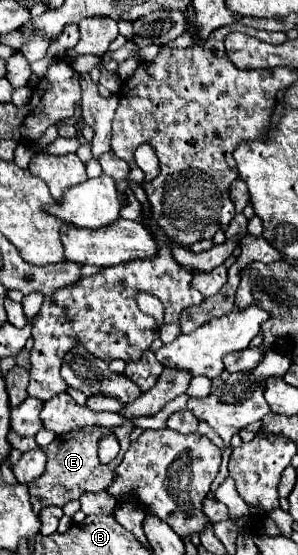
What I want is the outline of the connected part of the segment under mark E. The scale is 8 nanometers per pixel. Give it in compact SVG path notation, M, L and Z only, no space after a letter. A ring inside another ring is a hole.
M86 426L86 430L74 430L56 436L48 448L46 448L46 470L42 476L28 483L30 502L35 514L40 514L46 506L64 507L70 500L78 500L86 492L102 492L112 482L112 468L110 464L104 466L96 452L98 452L98 440L106 434L104 426Z

